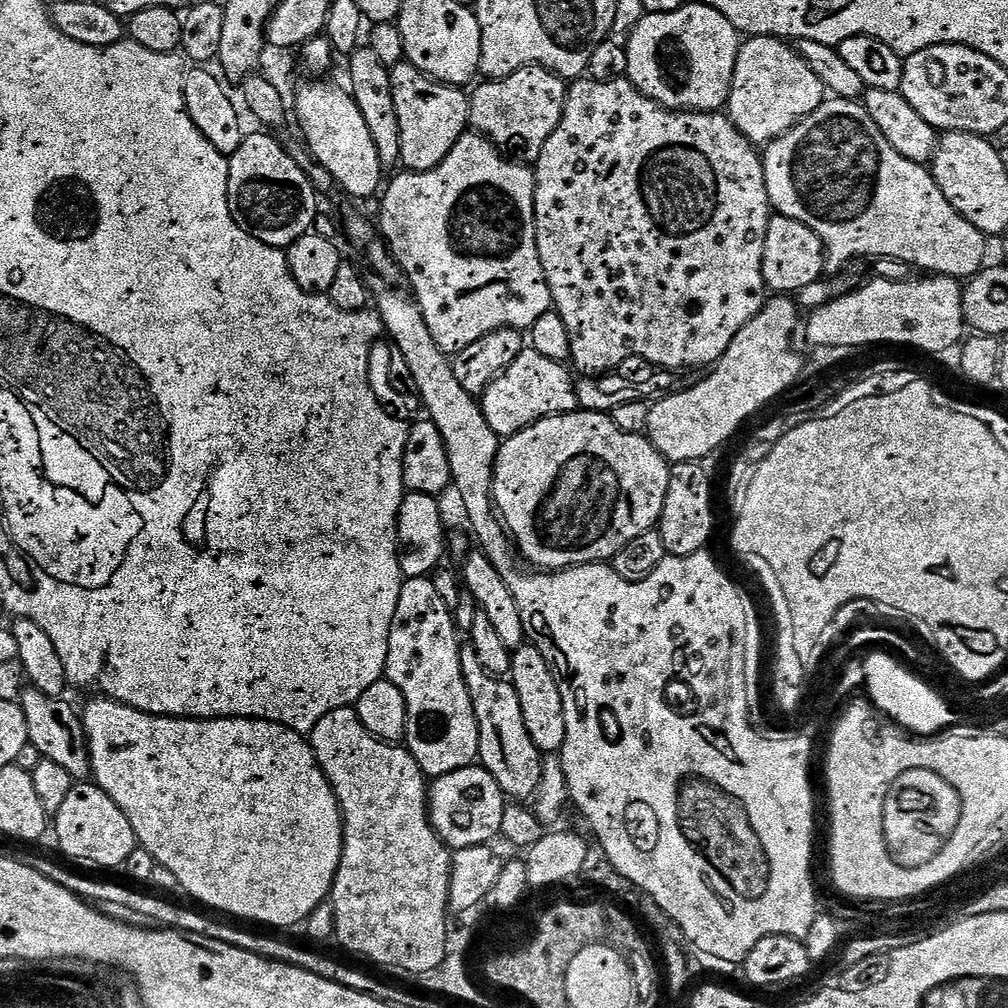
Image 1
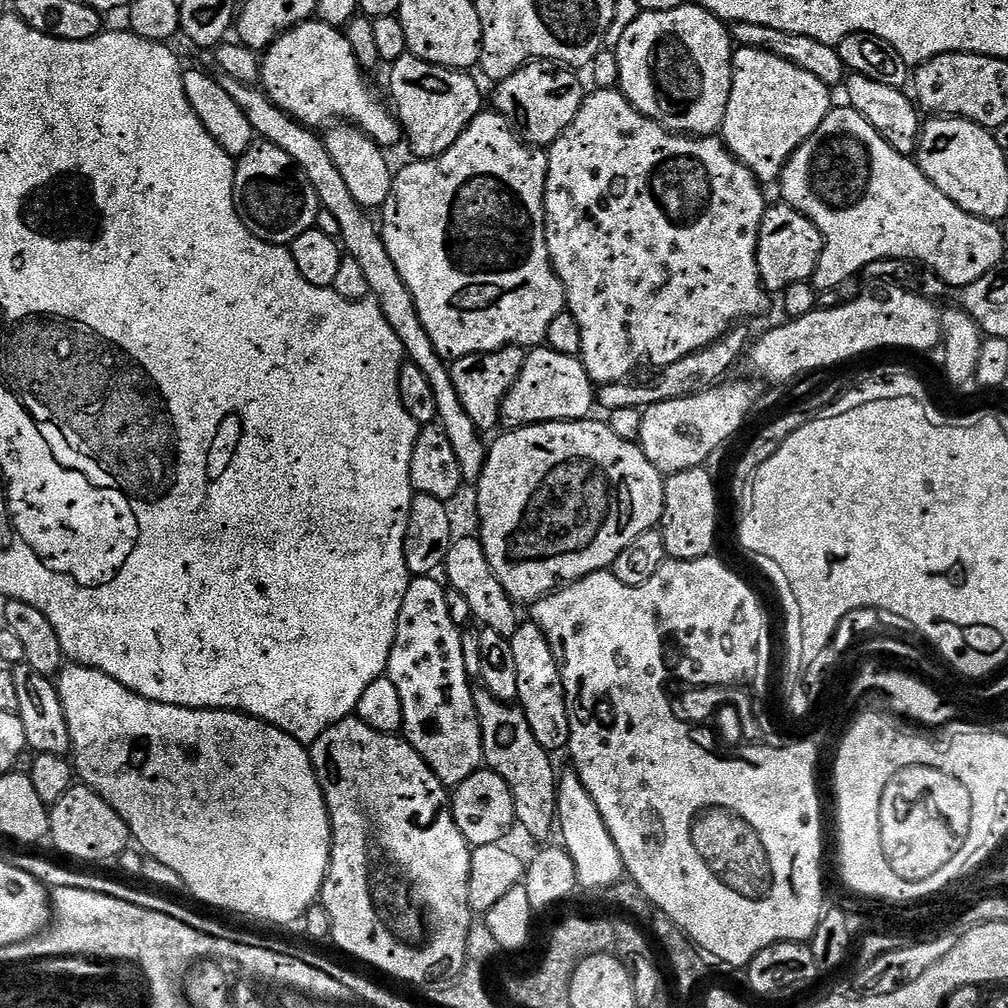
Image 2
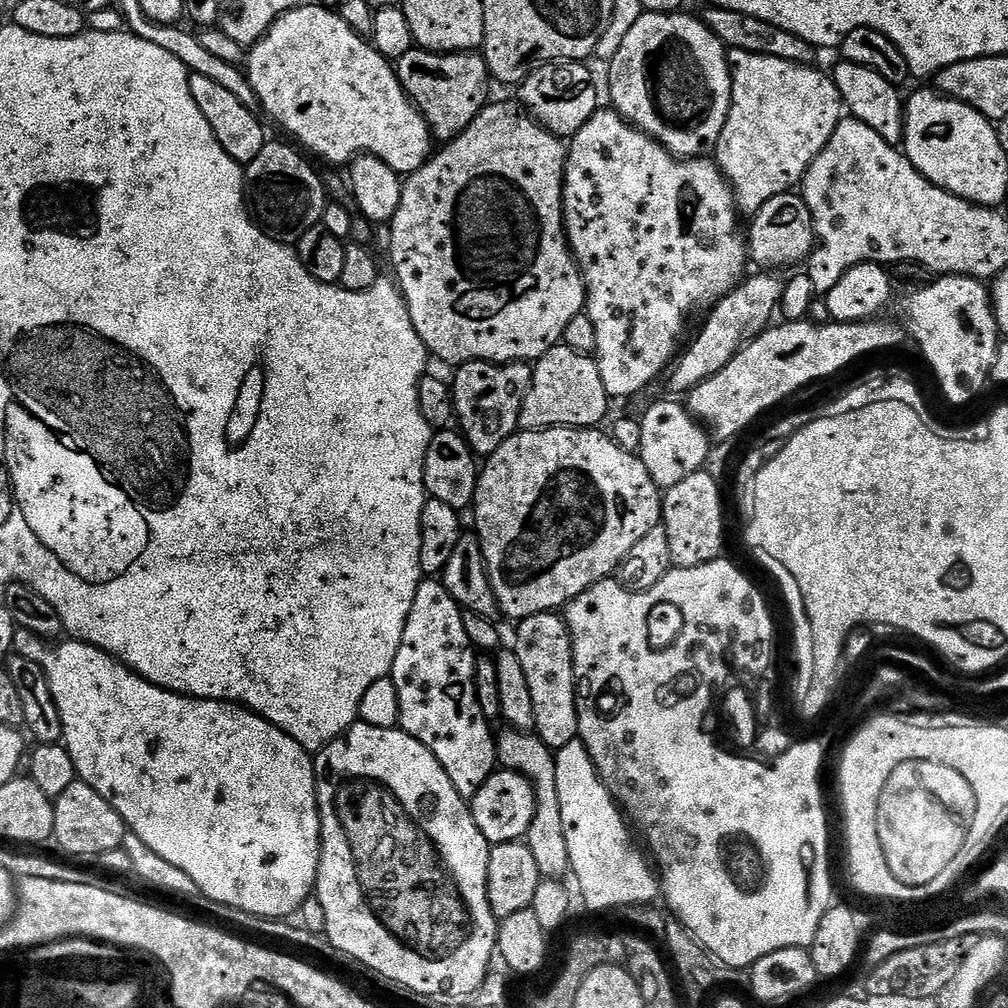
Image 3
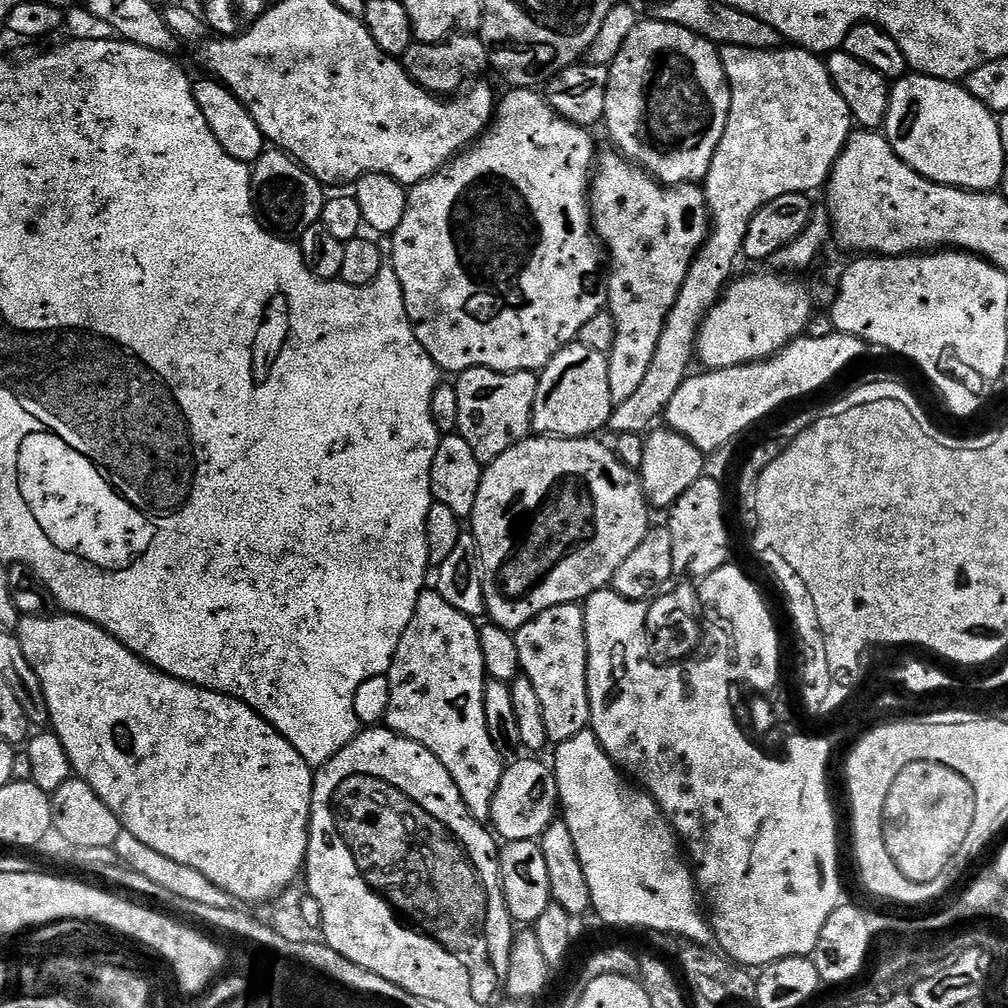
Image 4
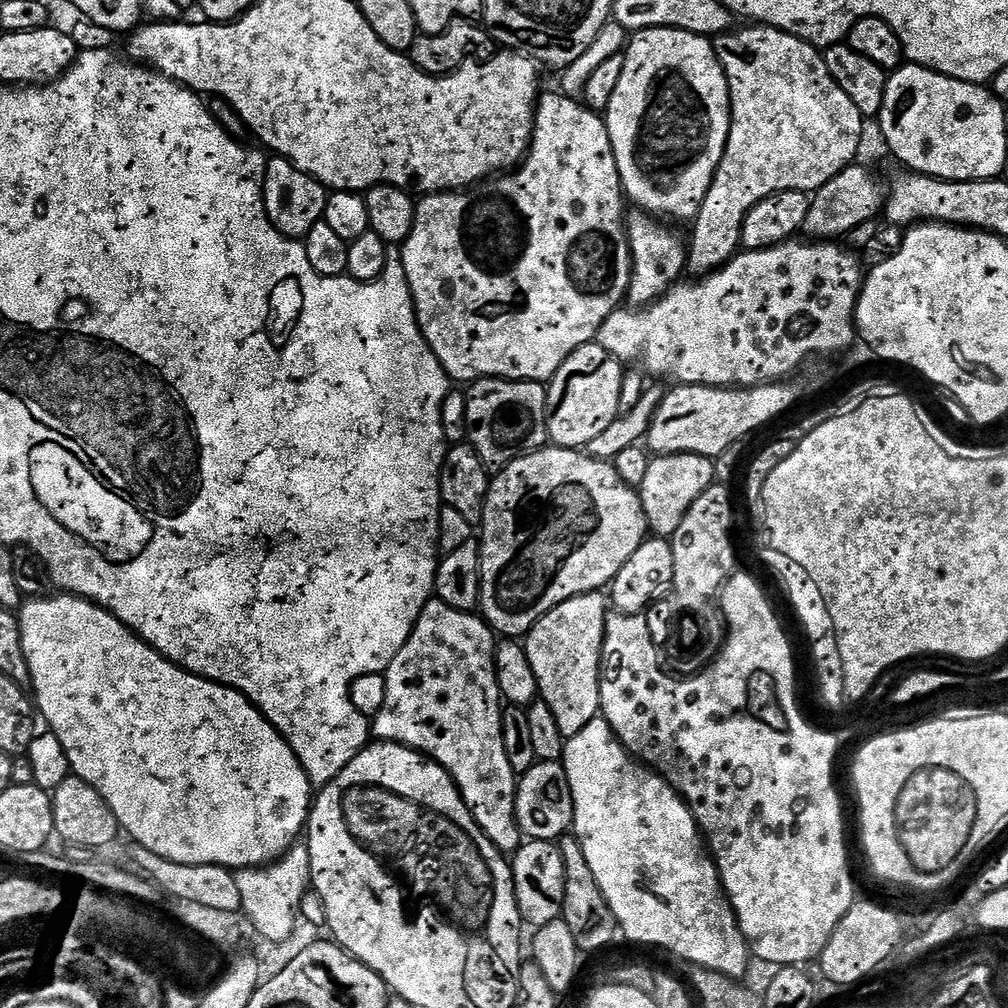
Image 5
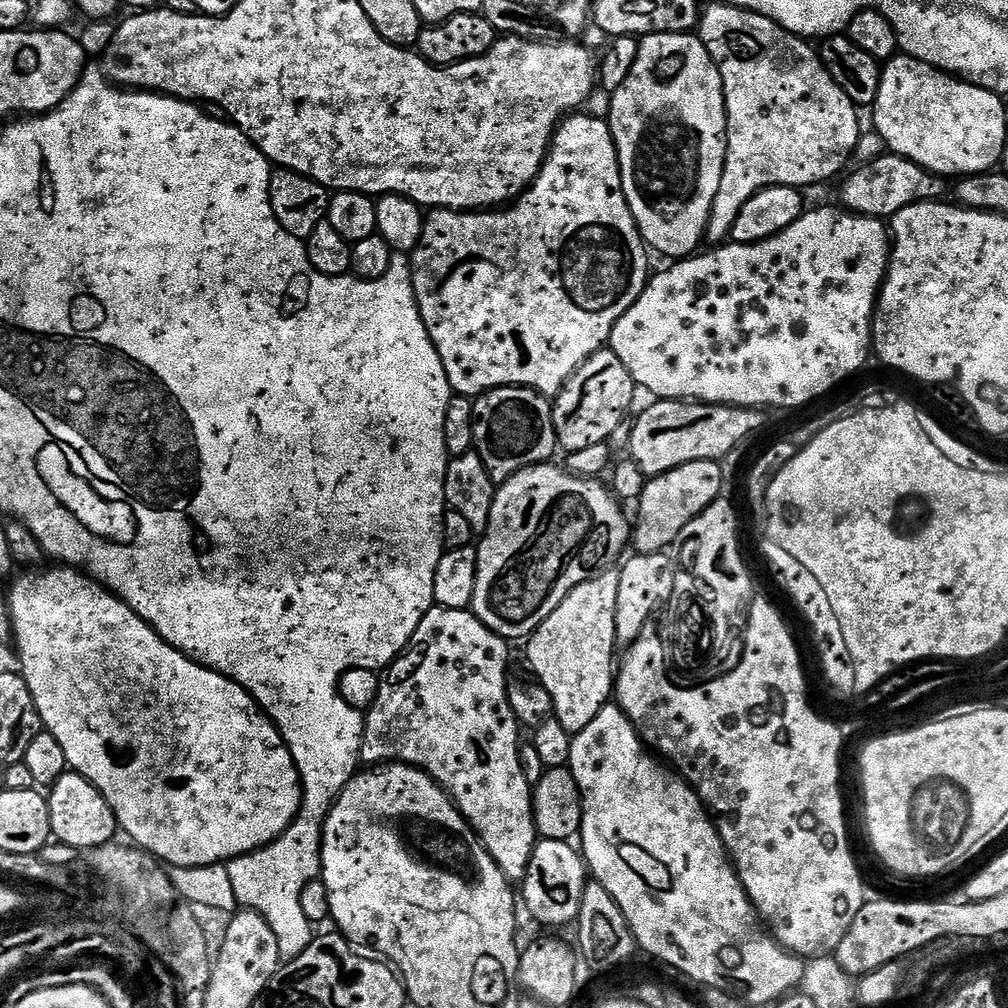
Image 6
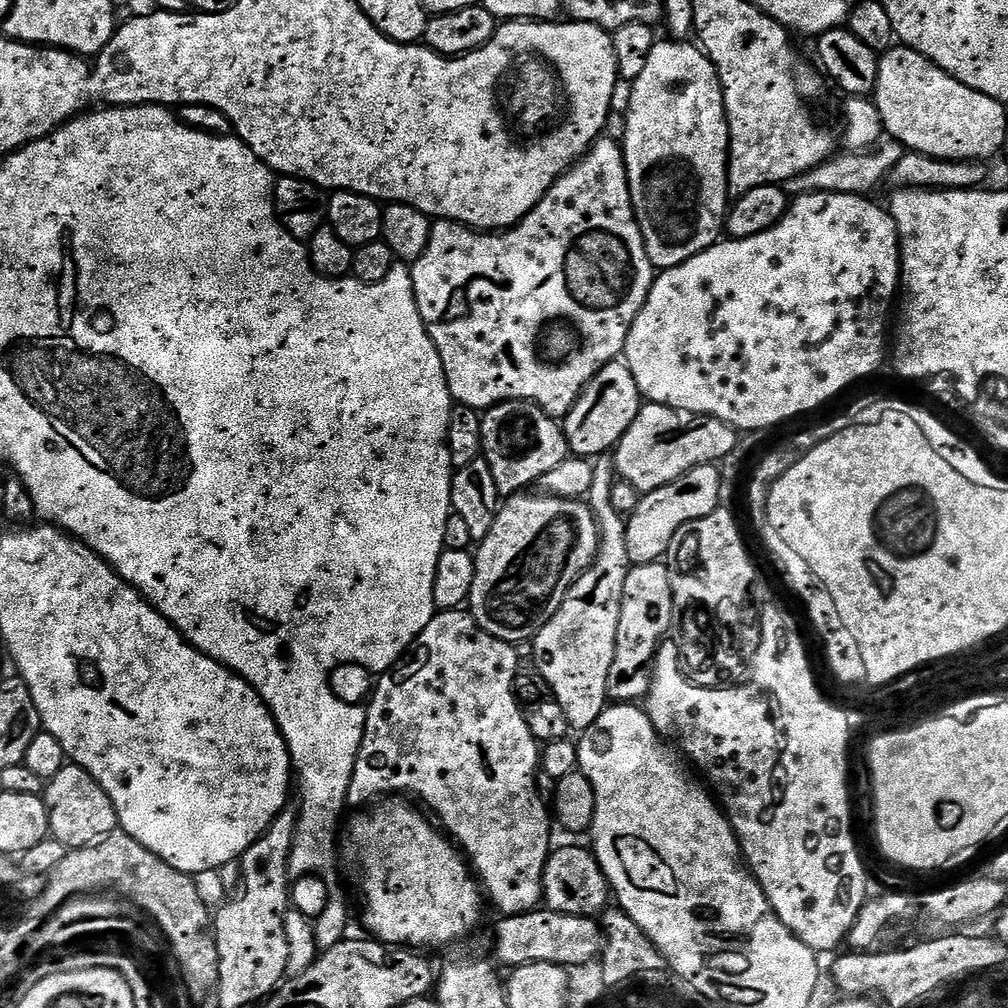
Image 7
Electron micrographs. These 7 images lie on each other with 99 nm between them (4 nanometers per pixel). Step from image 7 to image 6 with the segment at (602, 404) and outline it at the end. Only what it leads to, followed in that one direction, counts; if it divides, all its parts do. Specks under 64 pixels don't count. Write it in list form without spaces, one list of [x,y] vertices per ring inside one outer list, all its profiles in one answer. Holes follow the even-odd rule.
[[[611,350],[595,352],[586,362],[582,362],[566,386],[557,396],[554,397],[552,405],[552,417],[554,418],[554,430],[556,431],[556,443],[565,453],[586,450],[586,446],[598,446],[599,444],[611,441],[611,436],[620,428],[624,415],[632,408],[632,399],[638,395],[636,383],[632,381],[630,370],[622,366],[622,358]]]

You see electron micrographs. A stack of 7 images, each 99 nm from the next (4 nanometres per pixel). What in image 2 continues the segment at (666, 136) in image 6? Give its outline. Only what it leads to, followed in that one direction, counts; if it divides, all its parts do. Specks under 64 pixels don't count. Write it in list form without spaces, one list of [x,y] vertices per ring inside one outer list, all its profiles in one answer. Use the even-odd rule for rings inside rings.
[[[685,2],[682,6],[678,6],[678,10],[666,10],[665,12],[641,12],[636,21],[632,22],[626,32],[622,35],[621,44],[614,49],[616,56],[616,72],[620,75],[619,91],[623,92],[631,104],[637,108],[643,116],[650,118],[654,122],[658,122],[663,128],[670,132],[683,134],[685,136],[710,136],[721,131],[724,115],[726,114],[726,106],[730,98],[730,90],[732,89],[732,54],[734,51],[734,41],[729,25],[718,19],[714,14],[710,14],[705,8],[700,8],[695,2]]]

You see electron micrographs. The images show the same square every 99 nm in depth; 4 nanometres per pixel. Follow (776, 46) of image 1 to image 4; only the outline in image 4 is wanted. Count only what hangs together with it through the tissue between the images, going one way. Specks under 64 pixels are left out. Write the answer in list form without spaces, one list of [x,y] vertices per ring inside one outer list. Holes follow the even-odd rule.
[[[729,44],[723,45],[719,53],[728,79],[730,110],[722,142],[718,142],[718,150],[714,150],[710,170],[702,181],[704,196],[708,199],[710,235],[692,260],[686,282],[682,282],[682,290],[666,318],[662,338],[658,338],[658,350],[654,350],[654,362],[650,362],[646,375],[642,377],[642,382],[638,390],[634,390],[633,396],[612,409],[612,417],[608,419],[607,427],[613,428],[613,433],[616,434],[647,433],[657,423],[655,420],[659,421],[663,417],[664,411],[670,406],[670,398],[674,398],[674,393],[678,391],[678,386],[682,386],[682,382],[688,379],[688,367],[692,360],[694,364],[698,356],[696,338],[708,311],[718,303],[733,279],[732,267],[735,266],[736,259],[741,259],[746,230],[750,230],[754,214],[758,214],[762,206],[774,202],[774,198],[782,198],[782,194],[812,194],[815,188],[823,189],[832,174],[832,167],[836,165],[836,159],[848,145],[854,131],[850,106],[846,106],[846,98],[838,94],[828,73],[827,63],[817,53],[807,52],[799,46],[750,50],[746,46]]]

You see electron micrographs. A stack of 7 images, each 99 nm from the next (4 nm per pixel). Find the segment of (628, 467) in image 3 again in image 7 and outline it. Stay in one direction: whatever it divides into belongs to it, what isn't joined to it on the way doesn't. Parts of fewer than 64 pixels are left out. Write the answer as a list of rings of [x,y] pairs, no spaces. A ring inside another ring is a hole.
[[[532,494],[509,496],[501,503],[494,526],[490,526],[490,534],[479,541],[474,552],[476,573],[470,597],[470,614],[482,630],[513,646],[520,646],[523,640],[531,641],[540,628],[550,622],[558,606],[562,606],[568,596],[572,583],[591,566],[600,548],[600,527],[583,499],[528,495]]]

